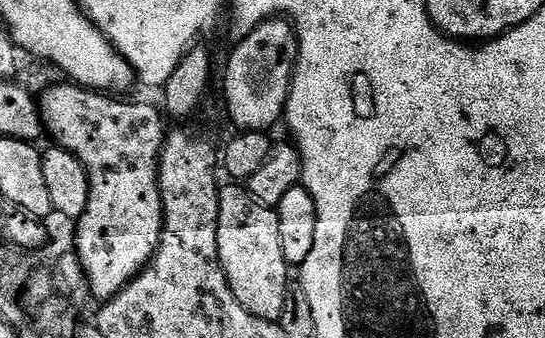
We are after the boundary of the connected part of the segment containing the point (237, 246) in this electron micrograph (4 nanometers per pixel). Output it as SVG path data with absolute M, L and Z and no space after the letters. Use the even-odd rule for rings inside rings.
M229 185L222 186L219 190L219 229L217 240L219 241L219 261L223 265L223 273L231 285L231 293L251 313L260 319L280 320L283 313L283 297L291 286L289 271L291 265L283 257L283 245L279 242L279 217L276 210L264 207L259 200L251 197L248 186Z

